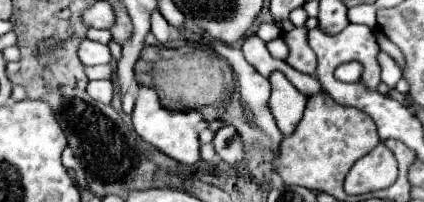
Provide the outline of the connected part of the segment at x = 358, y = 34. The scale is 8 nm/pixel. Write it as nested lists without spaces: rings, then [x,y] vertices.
[[[348,24],[340,34],[336,36],[326,36],[322,34],[318,28],[310,30],[308,32],[308,42],[310,42],[310,48],[316,52],[318,56],[318,68],[316,68],[316,74],[318,74],[318,80],[322,84],[322,88],[326,88],[326,92],[330,92],[330,86],[332,86],[332,70],[344,62],[360,62],[364,66],[364,72],[362,72],[362,80],[368,88],[376,88],[378,82],[380,82],[380,64],[378,64],[378,44],[374,40],[374,34],[368,26],[364,24]]]

